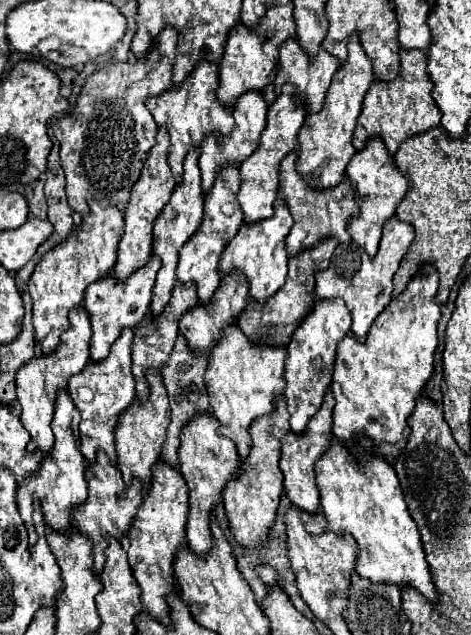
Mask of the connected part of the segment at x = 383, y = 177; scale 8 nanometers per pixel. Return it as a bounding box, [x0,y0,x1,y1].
[346,137,408,257]

